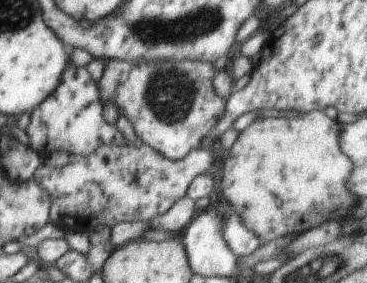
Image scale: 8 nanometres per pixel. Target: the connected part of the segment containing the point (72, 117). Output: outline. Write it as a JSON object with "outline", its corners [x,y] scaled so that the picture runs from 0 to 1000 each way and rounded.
{"outline":[[[188,233],[169,254],[153,318],[82,396],[82,431],[68,466],[82,495],[79,516],[117,558],[169,530],[185,544],[234,548],[278,512],[343,516],[338,473],[289,431],[267,304],[229,237]]]}

